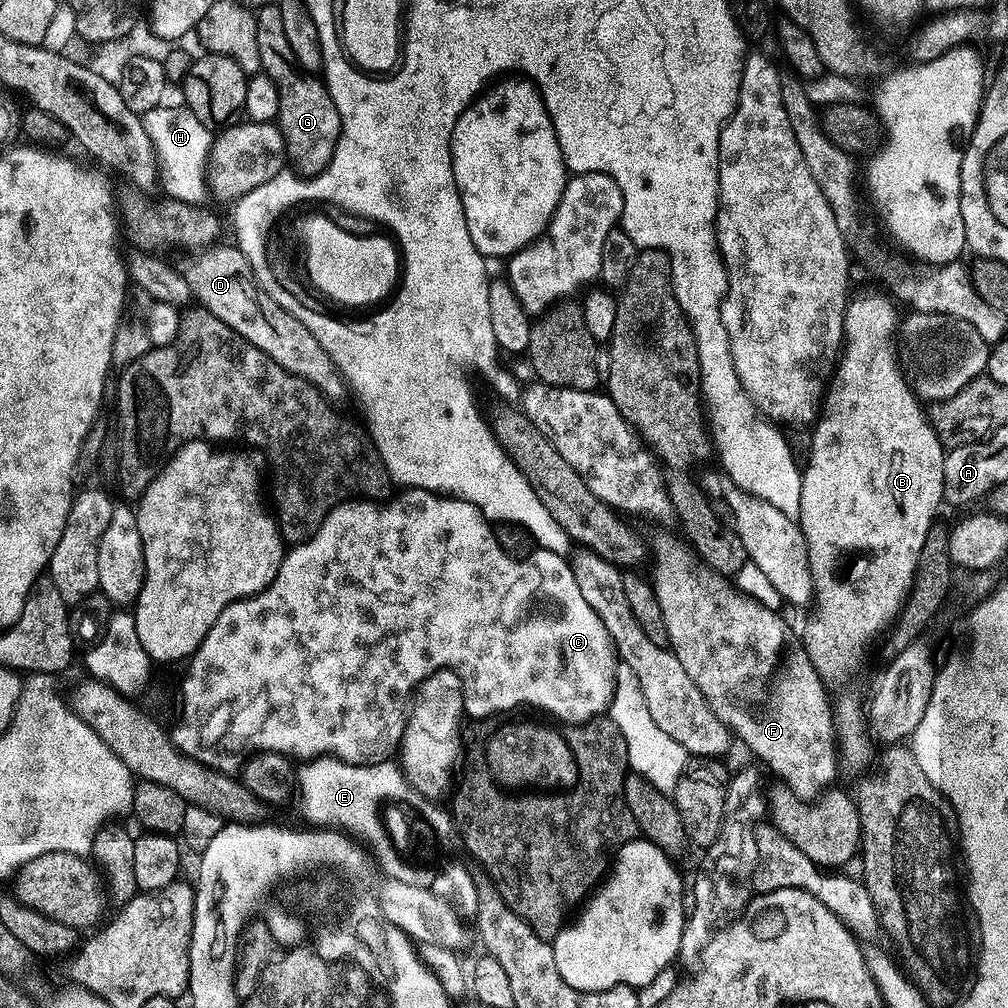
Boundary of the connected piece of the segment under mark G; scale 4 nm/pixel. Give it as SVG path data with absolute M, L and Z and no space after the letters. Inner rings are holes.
M269 2L256 12L260 67L263 75L270 77L278 86L280 105L275 123L284 139L287 159L301 177L307 178L324 171L332 161L342 129L340 111L323 79L304 71L296 61L290 38L287 37L284 17L285 13L280 12L275 2Z

